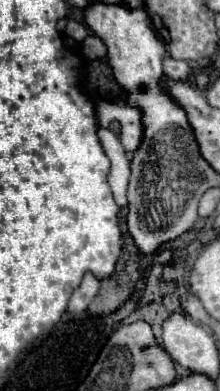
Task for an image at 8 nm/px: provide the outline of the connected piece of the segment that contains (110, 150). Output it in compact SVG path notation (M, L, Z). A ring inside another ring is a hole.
M100 127L98 137L100 137L100 143L102 143L102 147L104 147L104 151L112 163L108 183L112 187L114 199L120 207L126 207L128 205L126 193L128 193L128 179L130 179L130 159L126 155L120 139L112 131Z

